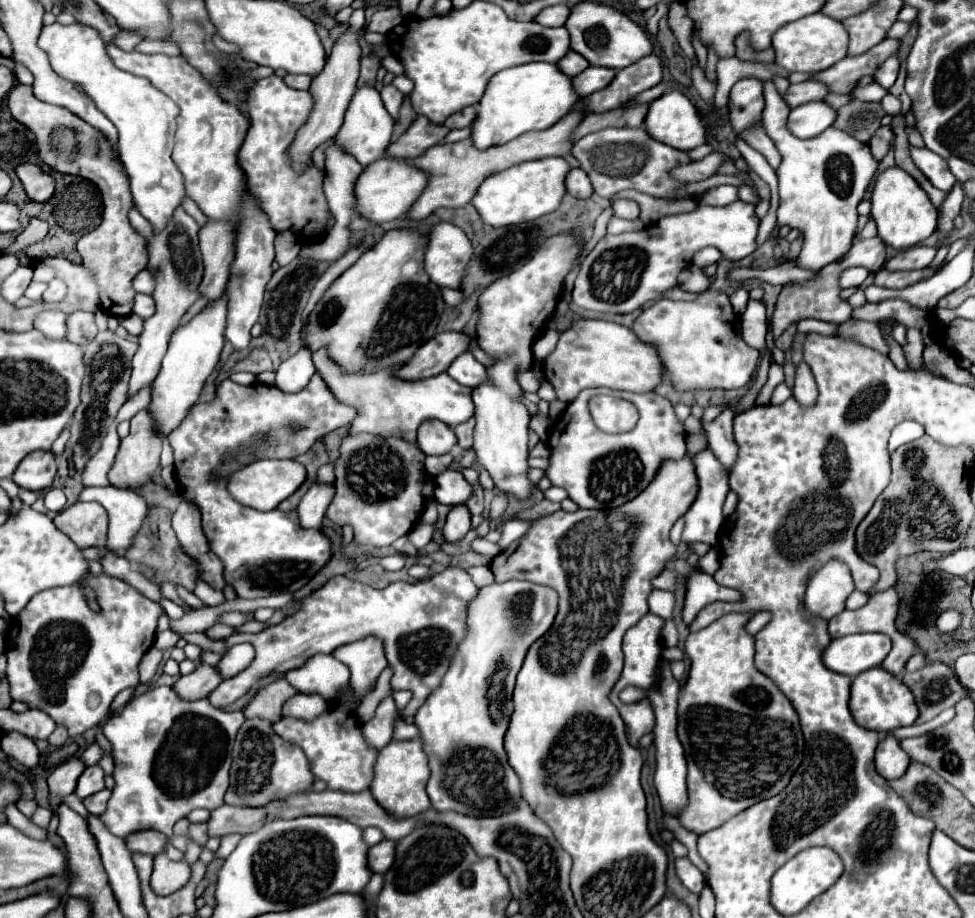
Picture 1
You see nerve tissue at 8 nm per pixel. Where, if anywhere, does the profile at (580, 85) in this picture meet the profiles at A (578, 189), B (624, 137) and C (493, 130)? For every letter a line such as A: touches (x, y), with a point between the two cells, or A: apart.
A: apart
B: apart
C: touches (573, 88)

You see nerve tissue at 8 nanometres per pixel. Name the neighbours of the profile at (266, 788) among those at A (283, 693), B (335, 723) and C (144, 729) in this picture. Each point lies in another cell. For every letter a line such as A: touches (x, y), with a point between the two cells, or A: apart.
A: touches (261, 718)
B: touches (298, 746)
C: touches (232, 761)

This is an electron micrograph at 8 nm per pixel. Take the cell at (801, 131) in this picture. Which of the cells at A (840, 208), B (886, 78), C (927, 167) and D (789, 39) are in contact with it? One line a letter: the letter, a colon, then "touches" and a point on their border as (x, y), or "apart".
A: touches (798, 136)
B: apart
C: apart
D: apart

